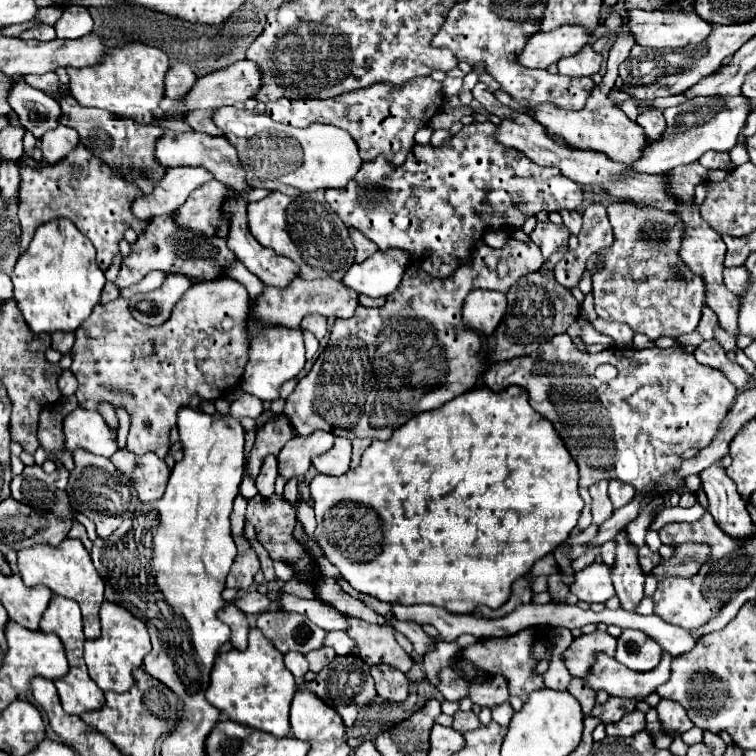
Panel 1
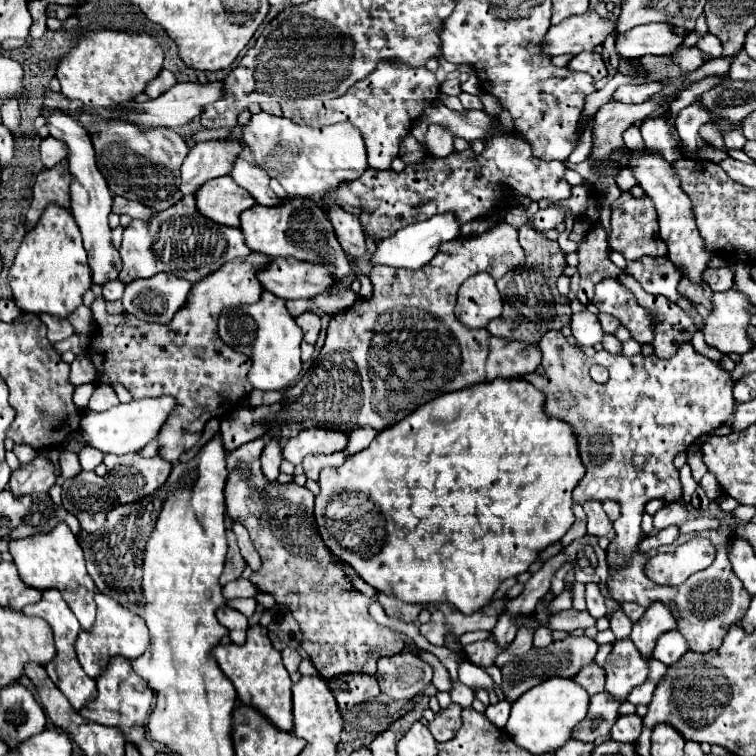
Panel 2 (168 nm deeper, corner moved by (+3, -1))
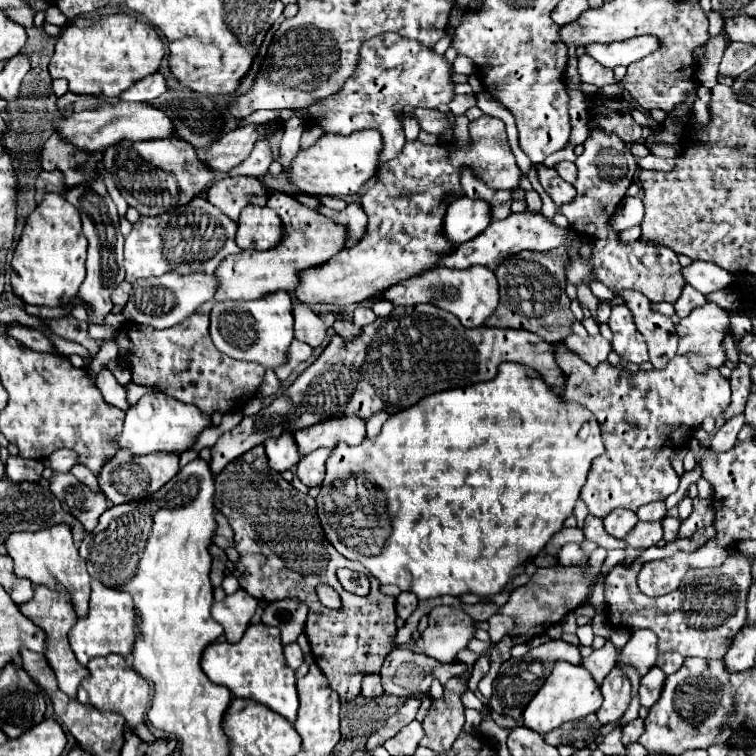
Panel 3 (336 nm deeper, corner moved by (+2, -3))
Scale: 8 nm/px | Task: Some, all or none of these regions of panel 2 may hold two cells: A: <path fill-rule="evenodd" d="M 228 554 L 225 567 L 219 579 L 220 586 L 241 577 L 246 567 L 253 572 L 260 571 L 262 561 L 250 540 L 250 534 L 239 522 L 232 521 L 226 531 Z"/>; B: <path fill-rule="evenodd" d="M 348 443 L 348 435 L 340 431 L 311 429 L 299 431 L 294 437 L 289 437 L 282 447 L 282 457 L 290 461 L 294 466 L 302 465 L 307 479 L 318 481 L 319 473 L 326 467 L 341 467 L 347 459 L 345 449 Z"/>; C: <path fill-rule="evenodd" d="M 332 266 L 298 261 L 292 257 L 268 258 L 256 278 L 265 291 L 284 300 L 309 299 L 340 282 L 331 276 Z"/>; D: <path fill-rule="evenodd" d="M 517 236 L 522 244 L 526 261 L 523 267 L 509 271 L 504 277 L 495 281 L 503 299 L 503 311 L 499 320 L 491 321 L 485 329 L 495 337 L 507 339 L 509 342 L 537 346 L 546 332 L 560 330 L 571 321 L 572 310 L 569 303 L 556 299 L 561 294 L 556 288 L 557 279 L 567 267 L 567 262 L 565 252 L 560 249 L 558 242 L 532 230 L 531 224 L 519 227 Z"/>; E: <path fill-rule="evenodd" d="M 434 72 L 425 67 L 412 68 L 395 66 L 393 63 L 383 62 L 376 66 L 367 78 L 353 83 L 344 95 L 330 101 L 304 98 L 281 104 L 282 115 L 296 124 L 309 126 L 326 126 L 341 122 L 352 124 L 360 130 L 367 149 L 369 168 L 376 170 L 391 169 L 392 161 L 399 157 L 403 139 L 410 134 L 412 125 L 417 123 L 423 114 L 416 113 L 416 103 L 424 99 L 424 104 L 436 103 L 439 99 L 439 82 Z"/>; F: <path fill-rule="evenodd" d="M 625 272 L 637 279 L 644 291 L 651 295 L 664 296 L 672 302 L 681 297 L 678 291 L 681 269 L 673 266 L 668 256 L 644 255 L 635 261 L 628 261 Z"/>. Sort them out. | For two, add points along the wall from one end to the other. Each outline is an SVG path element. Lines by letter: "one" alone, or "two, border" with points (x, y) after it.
A: two, border (229, 525), (235, 536), (239, 553), (248, 566)
B: two, border (344, 451), (311, 453), (302, 460), (301, 464)
C: one
D: one
E: one
F: one

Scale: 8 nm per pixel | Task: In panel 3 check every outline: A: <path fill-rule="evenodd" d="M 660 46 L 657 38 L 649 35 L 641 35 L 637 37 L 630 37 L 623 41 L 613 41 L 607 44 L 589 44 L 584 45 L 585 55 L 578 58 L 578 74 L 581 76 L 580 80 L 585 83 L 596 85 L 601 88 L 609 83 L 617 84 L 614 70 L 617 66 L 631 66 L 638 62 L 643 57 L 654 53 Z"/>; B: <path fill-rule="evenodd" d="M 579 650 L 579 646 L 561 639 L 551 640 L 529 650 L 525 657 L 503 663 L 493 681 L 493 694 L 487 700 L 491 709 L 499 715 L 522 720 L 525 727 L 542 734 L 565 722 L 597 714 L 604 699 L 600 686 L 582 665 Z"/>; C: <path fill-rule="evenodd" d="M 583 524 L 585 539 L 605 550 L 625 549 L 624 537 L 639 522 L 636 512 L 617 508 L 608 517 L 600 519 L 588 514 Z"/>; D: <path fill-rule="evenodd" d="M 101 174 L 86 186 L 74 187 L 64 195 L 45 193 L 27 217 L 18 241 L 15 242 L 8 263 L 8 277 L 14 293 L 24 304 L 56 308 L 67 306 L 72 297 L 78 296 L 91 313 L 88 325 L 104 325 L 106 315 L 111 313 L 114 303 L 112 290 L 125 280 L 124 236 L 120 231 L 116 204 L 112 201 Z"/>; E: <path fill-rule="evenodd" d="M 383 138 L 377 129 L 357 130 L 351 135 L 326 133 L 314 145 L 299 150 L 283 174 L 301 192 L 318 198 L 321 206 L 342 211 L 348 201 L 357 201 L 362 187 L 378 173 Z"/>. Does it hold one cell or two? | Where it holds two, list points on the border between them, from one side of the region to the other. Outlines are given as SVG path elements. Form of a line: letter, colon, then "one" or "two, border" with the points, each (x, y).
A: two, border (585, 54), (589, 54), (598, 62), (612, 69)
B: two, border (581, 664), (557, 659), (550, 673), (525, 706), (521, 716), (522, 719)
C: two, border (604, 519), (604, 529), (610, 535), (623, 539)
D: two, border (63, 196), (80, 214), (82, 233), (87, 240), (85, 275), (77, 289), (78, 295)
E: two, border (318, 198), (323, 195), (330, 195), (347, 201)

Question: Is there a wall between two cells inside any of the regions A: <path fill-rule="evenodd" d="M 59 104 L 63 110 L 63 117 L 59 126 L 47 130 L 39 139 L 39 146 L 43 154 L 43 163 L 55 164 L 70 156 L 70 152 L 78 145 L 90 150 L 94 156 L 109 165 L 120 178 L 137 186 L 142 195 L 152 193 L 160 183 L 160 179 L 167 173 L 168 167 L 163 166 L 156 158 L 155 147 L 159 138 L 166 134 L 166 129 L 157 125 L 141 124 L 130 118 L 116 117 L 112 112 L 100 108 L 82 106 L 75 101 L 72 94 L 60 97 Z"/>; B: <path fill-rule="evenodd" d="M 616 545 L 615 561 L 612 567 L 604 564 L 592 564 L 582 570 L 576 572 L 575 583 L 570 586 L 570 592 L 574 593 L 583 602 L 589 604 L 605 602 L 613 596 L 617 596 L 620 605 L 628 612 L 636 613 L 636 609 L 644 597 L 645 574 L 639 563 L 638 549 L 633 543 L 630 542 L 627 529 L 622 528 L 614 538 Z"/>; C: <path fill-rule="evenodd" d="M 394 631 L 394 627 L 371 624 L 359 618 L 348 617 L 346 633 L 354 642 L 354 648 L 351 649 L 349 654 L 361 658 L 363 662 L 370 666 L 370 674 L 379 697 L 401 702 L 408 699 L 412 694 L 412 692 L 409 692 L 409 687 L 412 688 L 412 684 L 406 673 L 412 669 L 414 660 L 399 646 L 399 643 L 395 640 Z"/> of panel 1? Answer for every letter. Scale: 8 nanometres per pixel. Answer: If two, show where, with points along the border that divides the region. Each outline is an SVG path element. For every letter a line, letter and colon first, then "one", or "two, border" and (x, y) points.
A: two, border (60, 125), (72, 127), (79, 136), (80, 144)
B: two, border (610, 567), (610, 577), (616, 595)
C: two, border (370, 667), (378, 663), (386, 663), (405, 673)

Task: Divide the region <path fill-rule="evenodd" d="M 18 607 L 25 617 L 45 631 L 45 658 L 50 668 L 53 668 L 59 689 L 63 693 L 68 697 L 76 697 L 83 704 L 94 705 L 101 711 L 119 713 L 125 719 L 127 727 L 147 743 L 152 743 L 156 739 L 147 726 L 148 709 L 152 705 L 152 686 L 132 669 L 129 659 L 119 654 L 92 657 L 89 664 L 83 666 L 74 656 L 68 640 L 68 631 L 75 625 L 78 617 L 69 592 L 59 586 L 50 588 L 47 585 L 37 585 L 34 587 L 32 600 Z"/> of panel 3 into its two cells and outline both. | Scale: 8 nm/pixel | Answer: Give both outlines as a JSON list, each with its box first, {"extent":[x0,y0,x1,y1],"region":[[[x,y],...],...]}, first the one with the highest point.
[{"extent":[18,585,89,697],"region":[[[37,585],[34,587],[32,600],[26,601],[25,604],[18,605],[18,607],[25,617],[45,631],[44,654],[50,668],[53,668],[53,672],[57,676],[59,689],[68,697],[76,697],[78,686],[83,679],[88,677],[89,673],[87,667],[77,661],[68,640],[68,631],[75,625],[78,618],[69,592],[59,586],[50,588],[47,585]]]},{"extent":[77,654,156,743],"region":[[[119,654],[92,657],[86,667],[89,675],[81,681],[77,688],[77,700],[83,704],[94,705],[95,708],[104,712],[119,713],[125,719],[128,728],[133,730],[143,741],[152,743],[156,738],[147,726],[147,714],[152,705],[153,694],[150,682],[132,669],[126,656]]]}]

